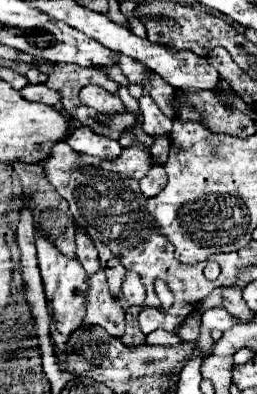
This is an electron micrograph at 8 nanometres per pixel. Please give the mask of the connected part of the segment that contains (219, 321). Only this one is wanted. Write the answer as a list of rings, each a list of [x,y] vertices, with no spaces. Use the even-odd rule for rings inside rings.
[[[219,305],[219,307],[213,307],[213,309],[207,309],[205,313],[203,313],[203,321],[201,321],[201,335],[203,337],[199,337],[197,339],[197,343],[201,345],[199,349],[209,349],[209,335],[211,335],[211,331],[213,329],[219,329],[219,331],[225,331],[225,329],[229,329],[231,325],[235,325],[237,321],[235,321],[235,317],[231,317],[230,313],[227,313],[227,309],[223,307],[223,305]]]

